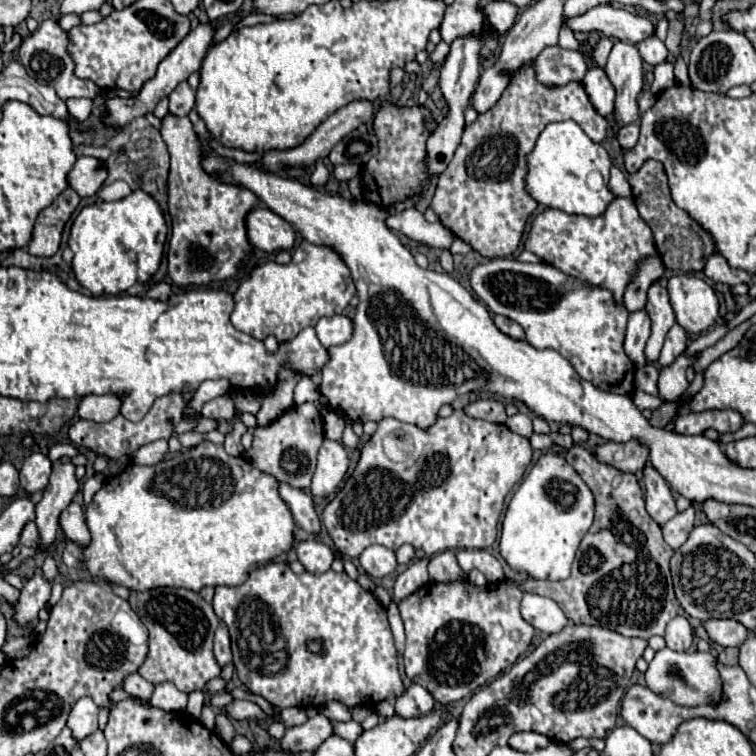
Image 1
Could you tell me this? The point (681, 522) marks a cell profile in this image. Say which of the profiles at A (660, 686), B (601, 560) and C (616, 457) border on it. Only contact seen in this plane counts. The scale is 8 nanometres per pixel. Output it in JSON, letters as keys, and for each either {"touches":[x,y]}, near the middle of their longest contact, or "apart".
{"A":"apart","B":{"touches":[665,541]},"C":"apart"}

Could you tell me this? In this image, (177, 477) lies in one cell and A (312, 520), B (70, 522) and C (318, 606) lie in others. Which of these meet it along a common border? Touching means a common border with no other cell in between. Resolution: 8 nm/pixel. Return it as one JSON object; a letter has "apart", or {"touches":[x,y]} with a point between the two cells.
{"A":{"touches":[286,505]},"B":{"touches":[88,528]},"C":{"touches":[249,575]}}

